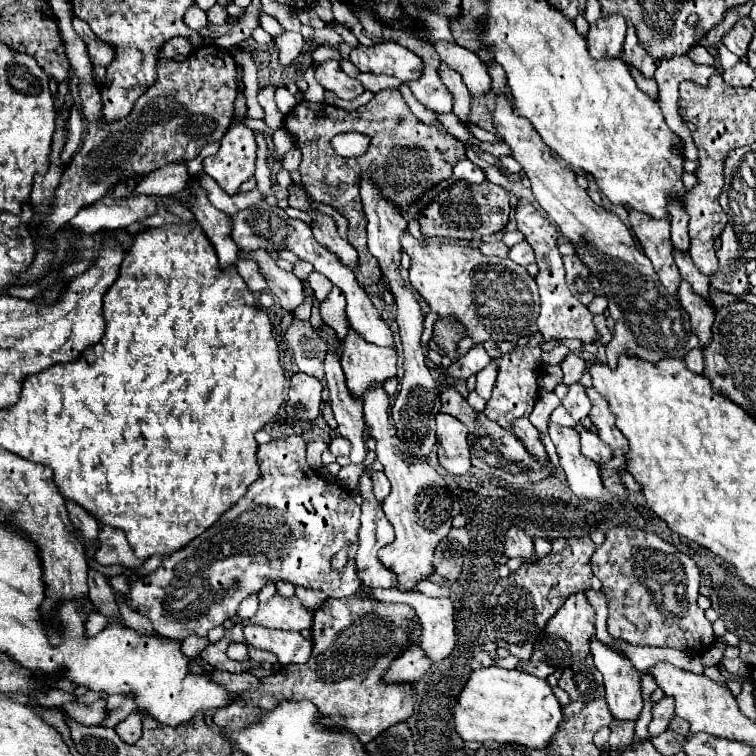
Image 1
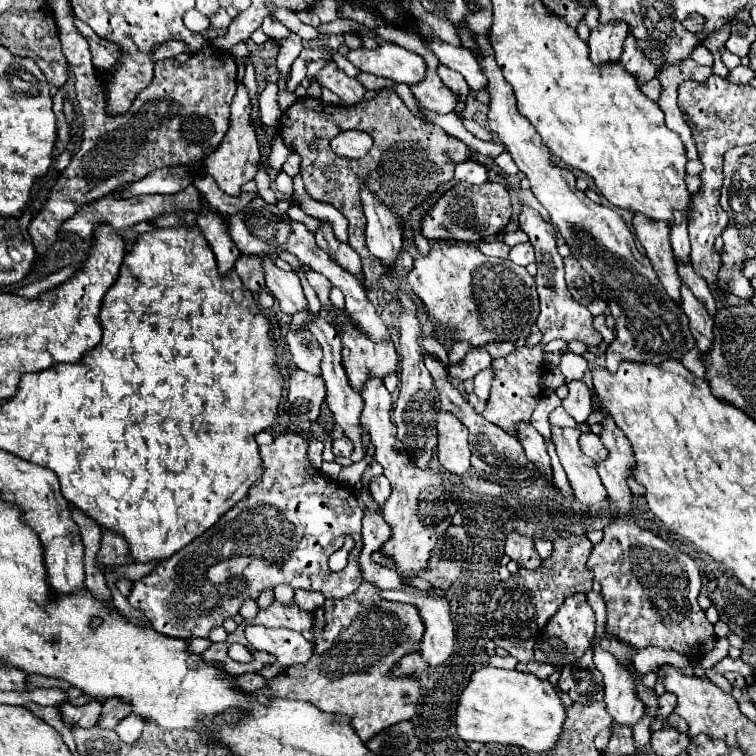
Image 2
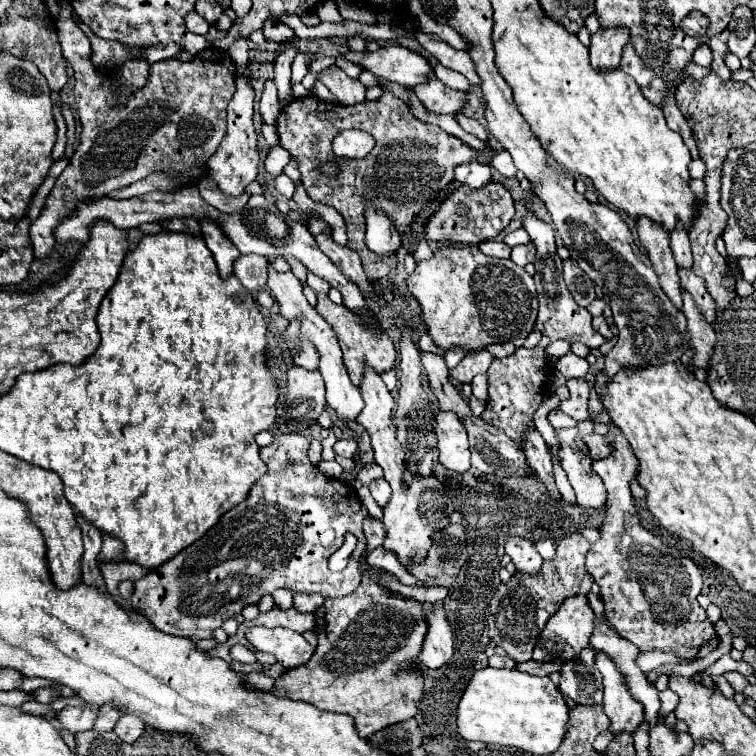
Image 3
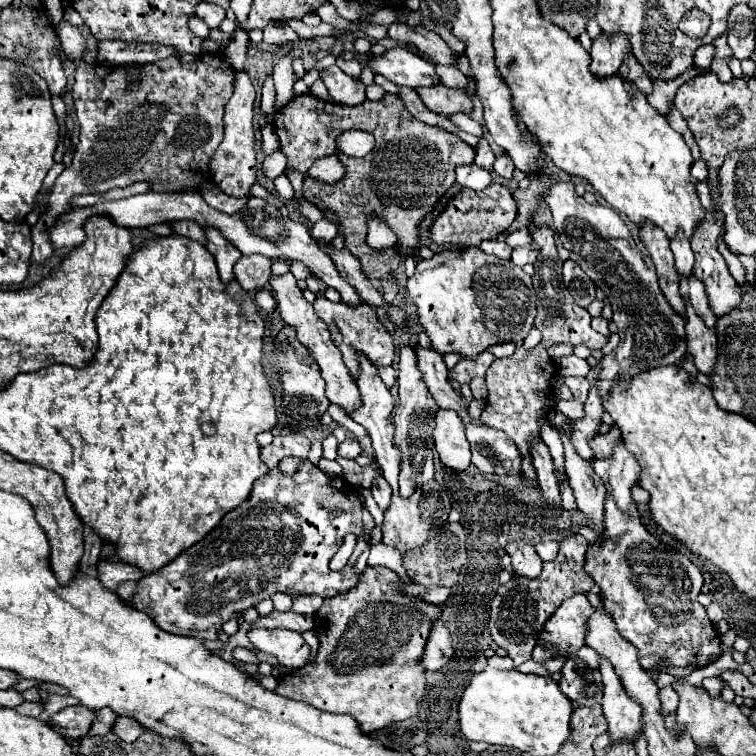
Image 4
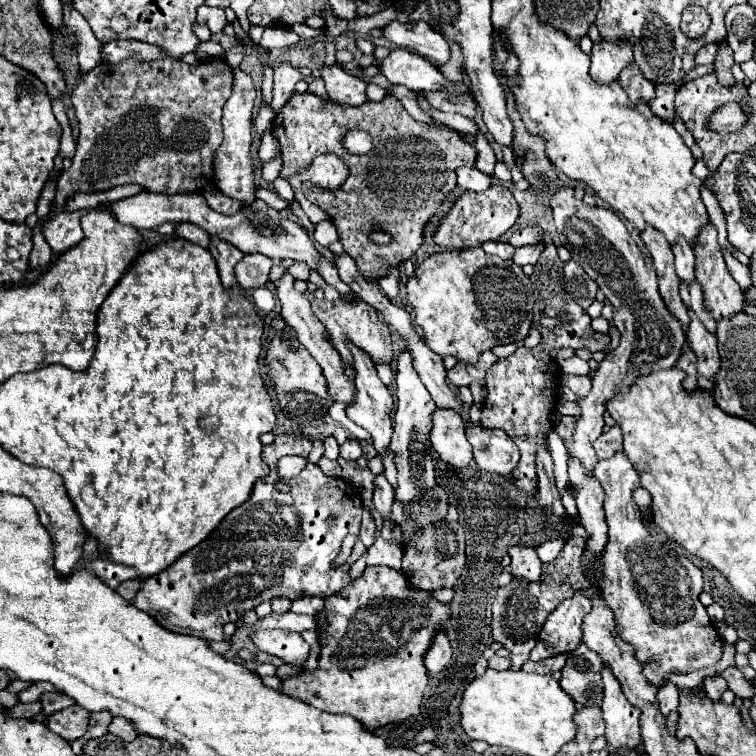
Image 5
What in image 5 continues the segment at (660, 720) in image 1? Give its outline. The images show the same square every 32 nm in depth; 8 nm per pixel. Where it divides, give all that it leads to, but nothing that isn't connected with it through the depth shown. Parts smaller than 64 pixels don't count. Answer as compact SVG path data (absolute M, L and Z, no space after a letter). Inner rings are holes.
M664 684L660 690L658 690L658 706L660 706L660 712L664 716L668 716L672 710L678 708L678 700L680 700L680 690L674 686L674 684Z

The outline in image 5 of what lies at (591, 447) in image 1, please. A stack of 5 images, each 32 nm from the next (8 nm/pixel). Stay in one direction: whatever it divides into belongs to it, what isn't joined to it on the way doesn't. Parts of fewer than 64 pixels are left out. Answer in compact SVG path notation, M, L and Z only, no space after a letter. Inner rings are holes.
M610 428L608 432L600 434L594 442L592 442L594 450L596 450L596 456L598 458L608 458L612 456L612 452L616 452L616 448L622 446L622 432L620 428Z

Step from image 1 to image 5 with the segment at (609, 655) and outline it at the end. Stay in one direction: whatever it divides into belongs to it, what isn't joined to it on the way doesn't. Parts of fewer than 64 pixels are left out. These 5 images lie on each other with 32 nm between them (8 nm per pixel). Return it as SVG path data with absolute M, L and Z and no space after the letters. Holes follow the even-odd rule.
M604 664L602 670L604 680L604 700L602 700L602 714L606 720L606 740L608 752L616 752L622 746L636 748L642 740L640 736L640 708L628 702L624 696L620 682L612 674L612 670Z

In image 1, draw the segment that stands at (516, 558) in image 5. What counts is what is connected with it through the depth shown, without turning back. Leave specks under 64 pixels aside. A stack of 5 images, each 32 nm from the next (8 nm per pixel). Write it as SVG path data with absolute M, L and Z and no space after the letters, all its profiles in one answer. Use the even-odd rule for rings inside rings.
M510 526L504 534L504 554L508 558L516 558L522 556L528 562L536 560L534 556L534 546L532 546L532 538L520 528L520 526Z

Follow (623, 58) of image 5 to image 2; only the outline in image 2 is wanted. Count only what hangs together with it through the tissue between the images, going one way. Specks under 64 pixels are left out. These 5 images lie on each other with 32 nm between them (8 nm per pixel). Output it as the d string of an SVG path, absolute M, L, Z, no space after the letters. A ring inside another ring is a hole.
M622 20L610 24L598 24L596 28L592 28L588 48L594 64L618 62L626 36L628 36L628 24Z

